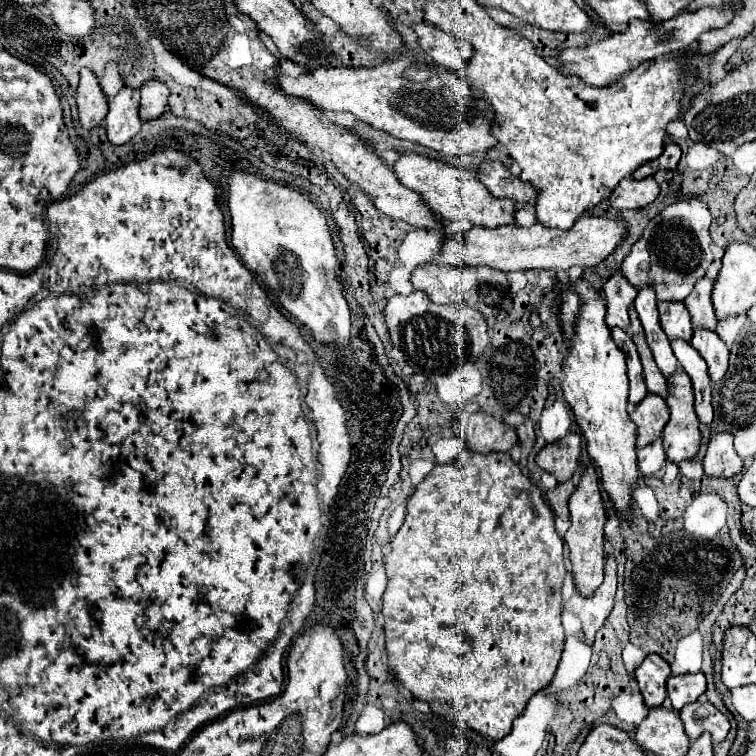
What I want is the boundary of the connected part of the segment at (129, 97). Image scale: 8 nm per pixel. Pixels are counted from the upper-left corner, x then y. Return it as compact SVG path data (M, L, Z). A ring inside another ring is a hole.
M124 85L118 95L108 99L108 115L104 121L112 145L124 145L140 131L142 121L138 117L138 101L140 93L128 85Z

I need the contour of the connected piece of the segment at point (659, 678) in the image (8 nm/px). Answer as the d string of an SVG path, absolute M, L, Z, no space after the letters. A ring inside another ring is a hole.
M650 653L636 669L636 681L648 707L660 707L666 699L666 681L670 677L670 665L660 655Z

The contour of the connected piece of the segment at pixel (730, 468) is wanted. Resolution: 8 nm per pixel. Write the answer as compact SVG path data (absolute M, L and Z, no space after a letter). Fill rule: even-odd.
M720 433L710 439L704 457L704 471L708 477L724 477L724 479L732 479L734 475L742 473L742 459L738 457L732 445L730 433Z

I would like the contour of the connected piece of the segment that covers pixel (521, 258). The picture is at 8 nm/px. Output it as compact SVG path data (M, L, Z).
M582 215L574 227L560 231L552 227L544 227L542 223L534 223L532 227L504 225L504 227L472 227L470 231L444 241L440 257L436 257L436 265L466 265L478 267L486 265L498 271L528 271L528 269L552 269L564 271L572 265L592 267L604 261L626 235L626 225L618 219Z

